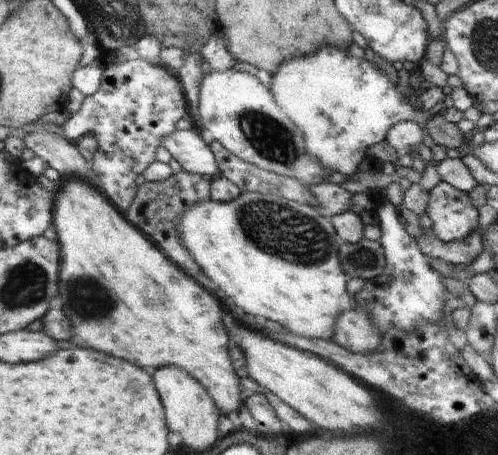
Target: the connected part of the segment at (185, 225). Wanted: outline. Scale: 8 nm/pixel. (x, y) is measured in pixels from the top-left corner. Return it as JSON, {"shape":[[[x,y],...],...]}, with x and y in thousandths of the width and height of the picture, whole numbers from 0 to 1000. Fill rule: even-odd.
{"shape":[[[486,422],[472,437],[464,442],[432,442],[422,433],[382,453],[371,455],[371,464],[363,466],[363,473],[353,486],[351,508],[357,527],[363,530],[363,538],[382,556],[390,576],[400,591],[430,622],[428,635],[436,635],[448,646],[472,677],[488,681],[496,692],[514,699],[548,701],[556,705],[570,721],[576,721],[580,730],[618,743],[665,743],[671,730],[671,714],[679,688],[687,681],[681,673],[681,653],[689,648],[695,637],[701,609],[685,591],[681,541],[691,534],[687,523],[681,523],[673,501],[665,492],[663,484],[651,479],[633,455],[620,448],[606,448],[594,442],[568,437],[548,426],[522,426],[512,422]]]}

